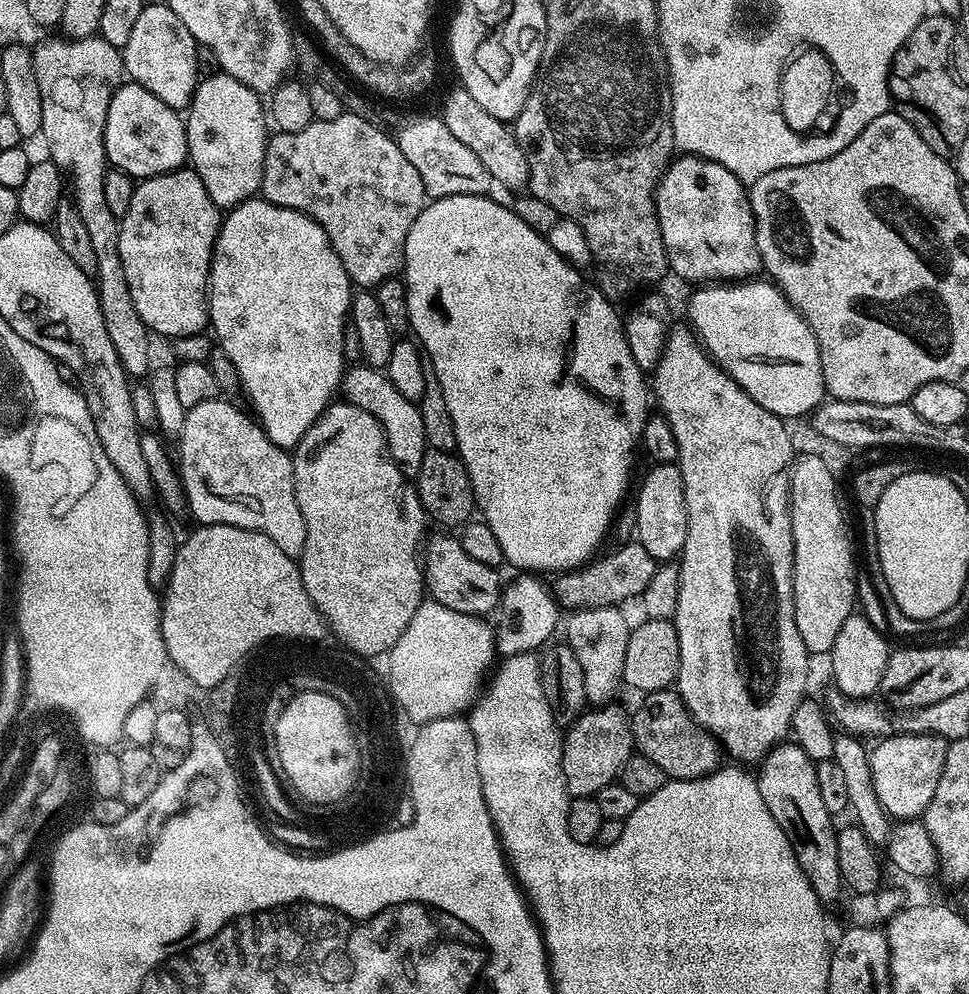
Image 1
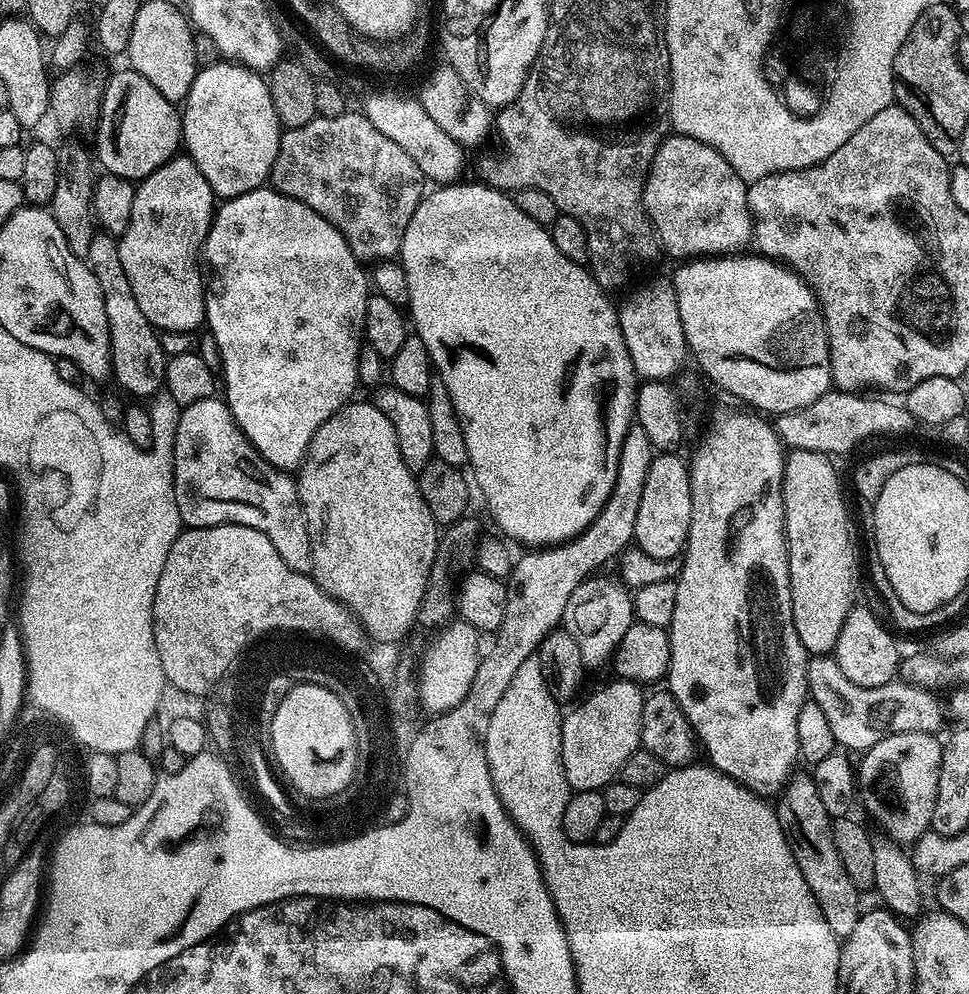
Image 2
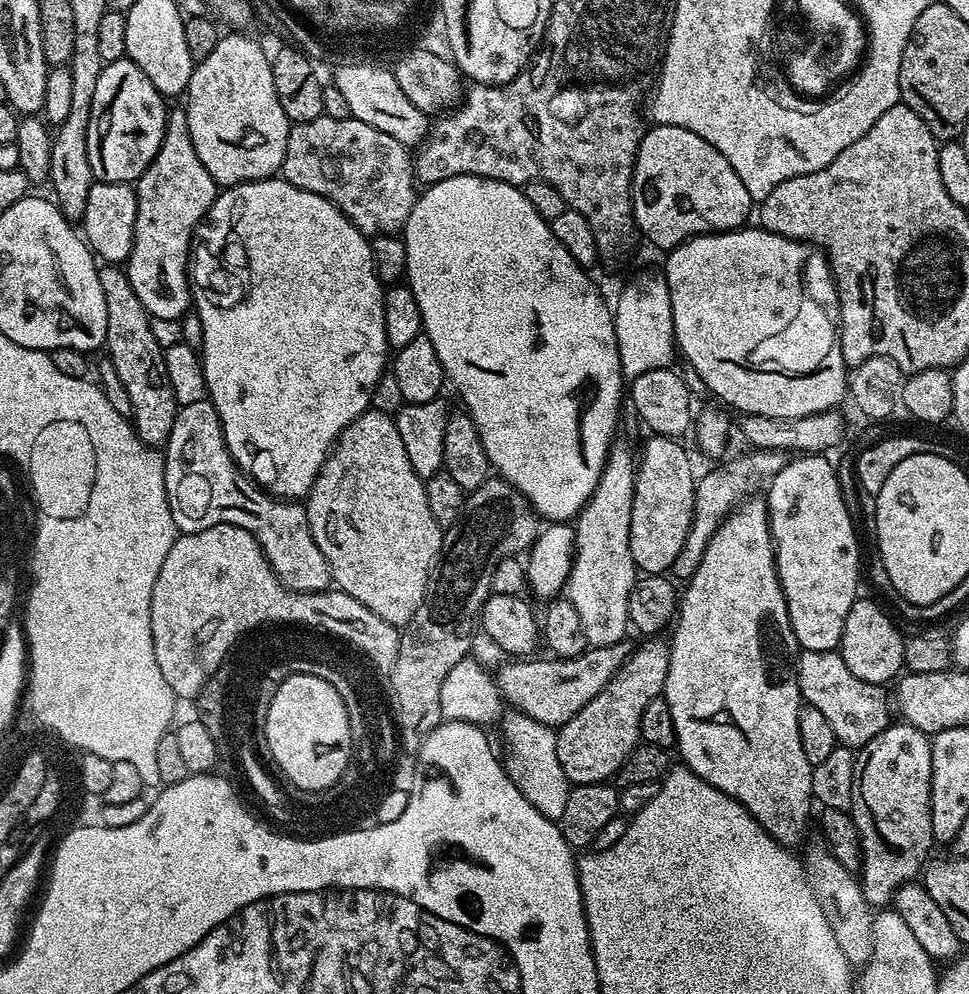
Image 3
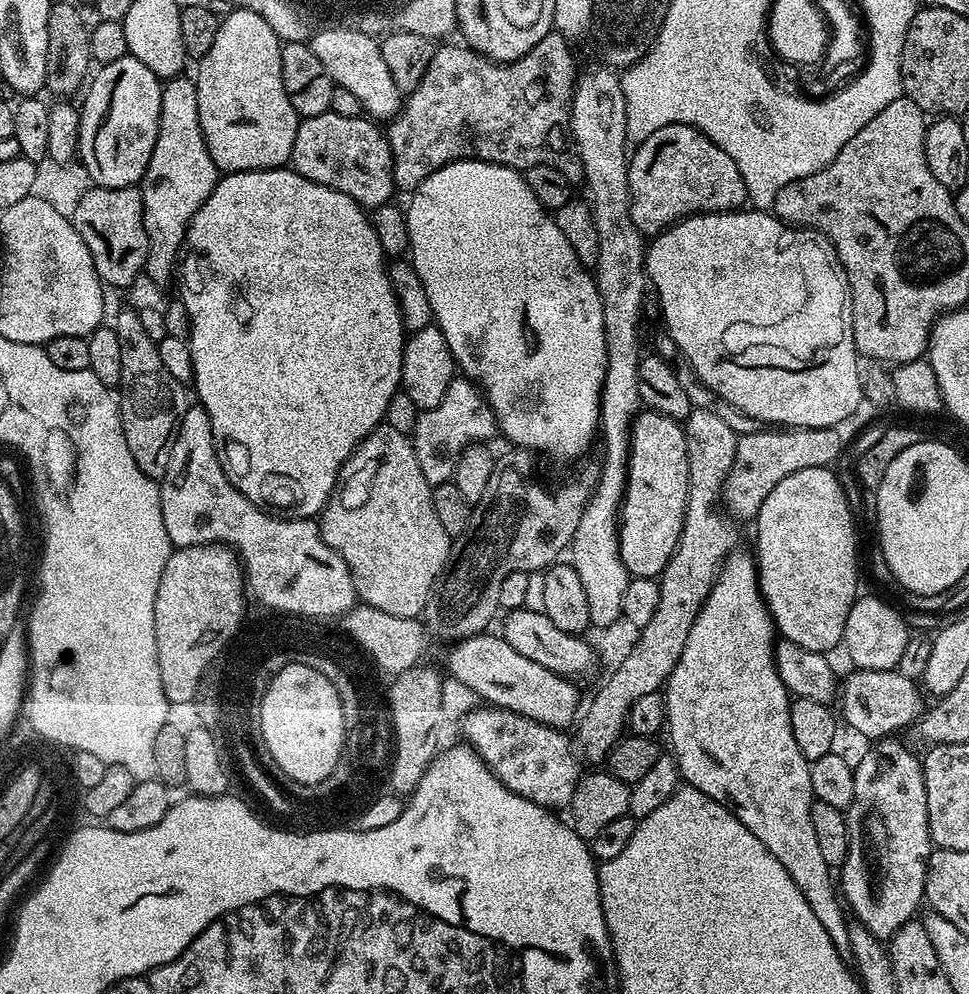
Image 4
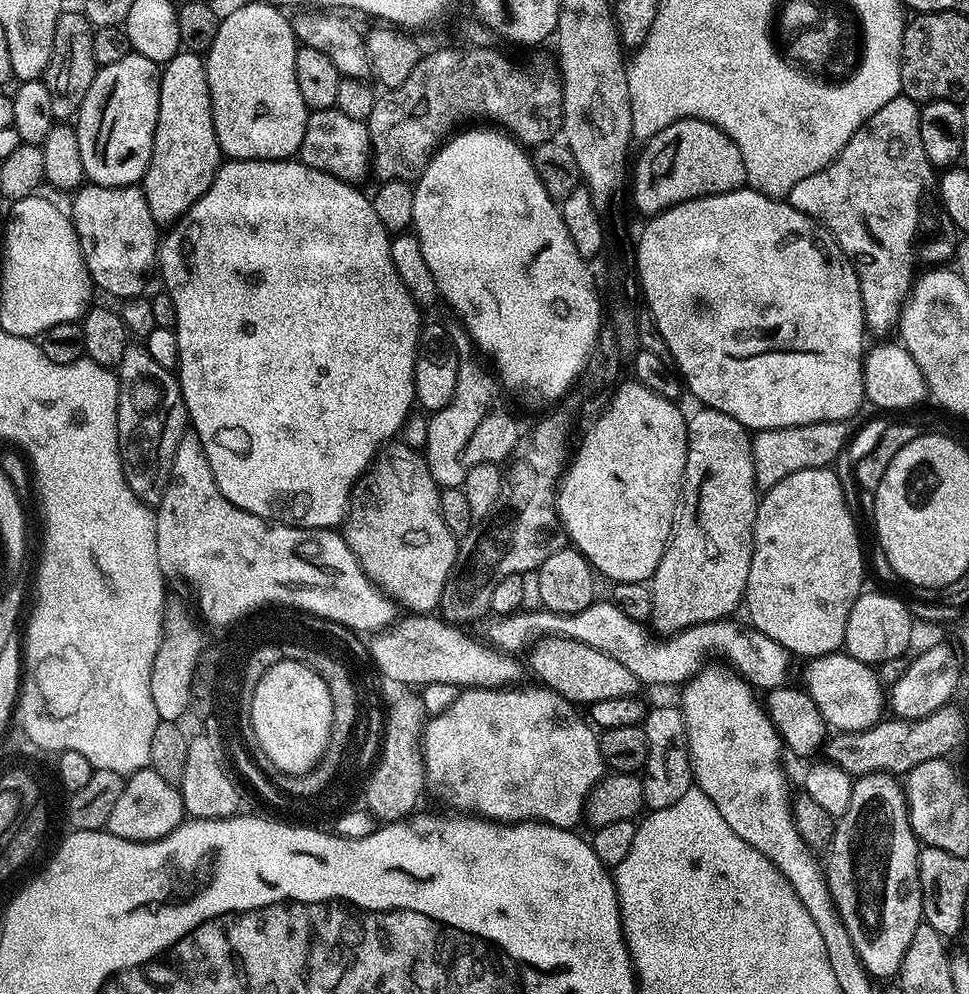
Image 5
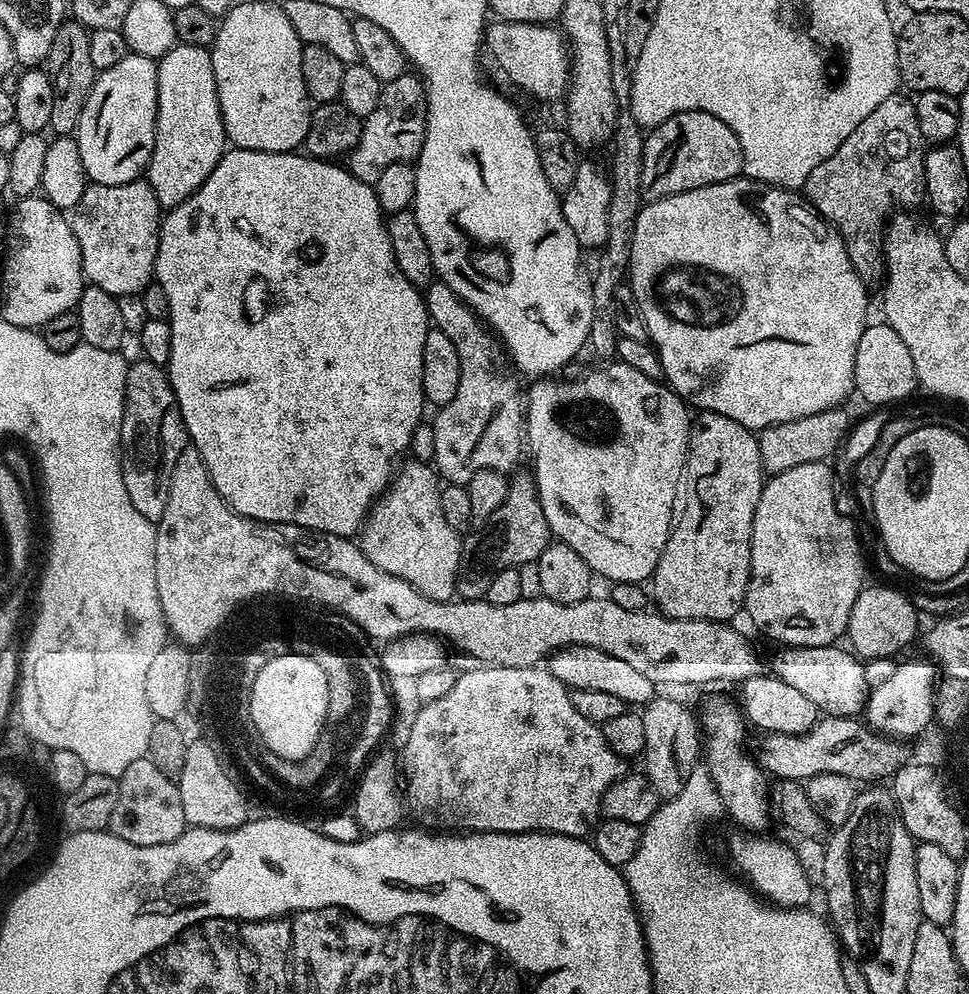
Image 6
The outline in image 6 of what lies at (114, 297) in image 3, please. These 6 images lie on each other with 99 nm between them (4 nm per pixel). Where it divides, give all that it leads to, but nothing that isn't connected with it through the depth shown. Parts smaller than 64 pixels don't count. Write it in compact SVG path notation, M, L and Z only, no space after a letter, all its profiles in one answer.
M146 359L137 360L137 364L129 363L126 374L120 469L122 482L126 482L126 494L130 494L130 502L134 502L134 510L155 522L162 518L162 510L166 510L170 474L189 439L167 371Z

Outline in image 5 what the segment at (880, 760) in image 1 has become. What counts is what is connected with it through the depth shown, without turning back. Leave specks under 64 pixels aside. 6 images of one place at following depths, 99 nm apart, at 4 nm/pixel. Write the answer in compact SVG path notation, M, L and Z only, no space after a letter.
M870 772L866 776L859 777L859 779L853 783L850 810L846 810L846 814L839 817L836 832L833 834L831 845L826 852L826 855L828 855L828 864L826 860L826 875L828 885L830 886L830 894L842 914L842 922L846 922L846 930L850 930L850 938L854 938L854 950L858 950L858 958L862 958L868 975L873 978L879 978L879 976L895 977L897 973L899 973L902 958L910 946L910 938L914 938L914 930L918 930L918 926L924 918L922 890L920 889L921 845L918 843L916 835L912 833L910 818L908 817L908 801L904 798L903 787L898 783L898 780L896 784L896 780L897 777L895 775L886 772Z

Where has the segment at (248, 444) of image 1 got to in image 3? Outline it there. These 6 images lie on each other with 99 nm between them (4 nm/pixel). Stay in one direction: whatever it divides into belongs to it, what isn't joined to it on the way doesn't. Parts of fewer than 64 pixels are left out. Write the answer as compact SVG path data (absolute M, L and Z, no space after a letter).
M205 398L202 402L190 402L177 411L174 426L168 435L168 443L162 452L162 473L166 482L170 514L174 514L174 522L181 533L206 530L210 526L219 524L238 526L251 534L259 544L266 544L264 552L270 552L268 561L274 562L272 570L276 578L295 584L297 588L319 588L330 579L326 558L322 550L318 550L310 534L307 507L288 498L273 496L237 466L224 441L222 422L211 400Z

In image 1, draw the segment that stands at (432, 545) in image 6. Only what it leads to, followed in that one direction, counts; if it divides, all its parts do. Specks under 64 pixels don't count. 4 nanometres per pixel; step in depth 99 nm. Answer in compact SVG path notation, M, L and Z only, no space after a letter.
M347 402L329 404L296 443L291 458L294 494L306 522L306 546L298 563L302 586L306 586L310 602L339 629L349 645L363 652L387 647L426 600L422 567L426 513L420 495L388 452L384 428L378 418Z

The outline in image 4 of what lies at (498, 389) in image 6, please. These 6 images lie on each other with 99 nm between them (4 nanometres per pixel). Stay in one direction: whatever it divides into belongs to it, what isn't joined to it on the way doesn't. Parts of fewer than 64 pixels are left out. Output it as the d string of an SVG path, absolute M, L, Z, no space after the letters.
M467 378L454 379L450 382L446 398L442 398L442 402L438 402L436 408L423 409L410 433L414 458L418 458L418 470L422 470L428 484L435 486L449 483L455 477L456 463L461 454L472 444L491 441L491 436L495 437L497 432L496 415L493 414L492 407L488 404L488 399L484 396L484 393Z

